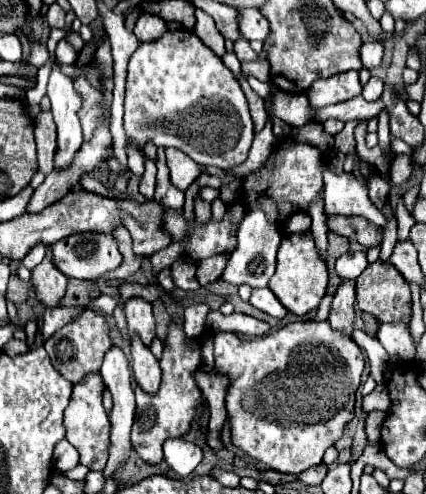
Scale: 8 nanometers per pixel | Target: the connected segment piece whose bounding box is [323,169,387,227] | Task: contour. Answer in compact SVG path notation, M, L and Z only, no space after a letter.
M325 169L323 177L325 177L325 199L323 201L325 201L325 213L327 215L359 215L359 217L365 217L367 221L371 221L377 227L385 227L387 225L385 215L375 209L375 205L369 201L367 187L363 183L359 183L355 179L355 175L349 175L349 173L335 175L333 171Z

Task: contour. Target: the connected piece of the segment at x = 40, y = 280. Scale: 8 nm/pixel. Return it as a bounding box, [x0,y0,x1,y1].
[31,249,67,309]

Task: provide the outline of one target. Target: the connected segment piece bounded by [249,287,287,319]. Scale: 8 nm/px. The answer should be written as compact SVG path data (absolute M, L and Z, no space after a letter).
M263 287L263 289L253 289L253 291L251 291L251 297L249 297L249 303L251 303L255 309L259 309L259 311L263 311L263 313L275 317L275 319L281 319L281 317L287 315L285 307L277 301L277 297L273 297L273 293L271 293L267 287Z

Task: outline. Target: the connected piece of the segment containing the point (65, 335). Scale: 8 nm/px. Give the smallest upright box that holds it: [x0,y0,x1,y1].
[45,309,113,385]

